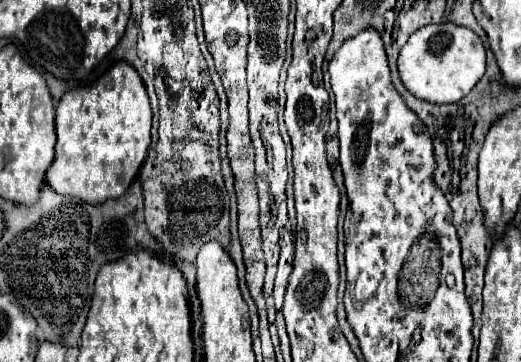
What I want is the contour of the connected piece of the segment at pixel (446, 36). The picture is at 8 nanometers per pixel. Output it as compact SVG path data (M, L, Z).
M438 23L412 33L398 57L400 77L406 89L428 103L458 103L482 79L486 49L482 39L468 27Z

